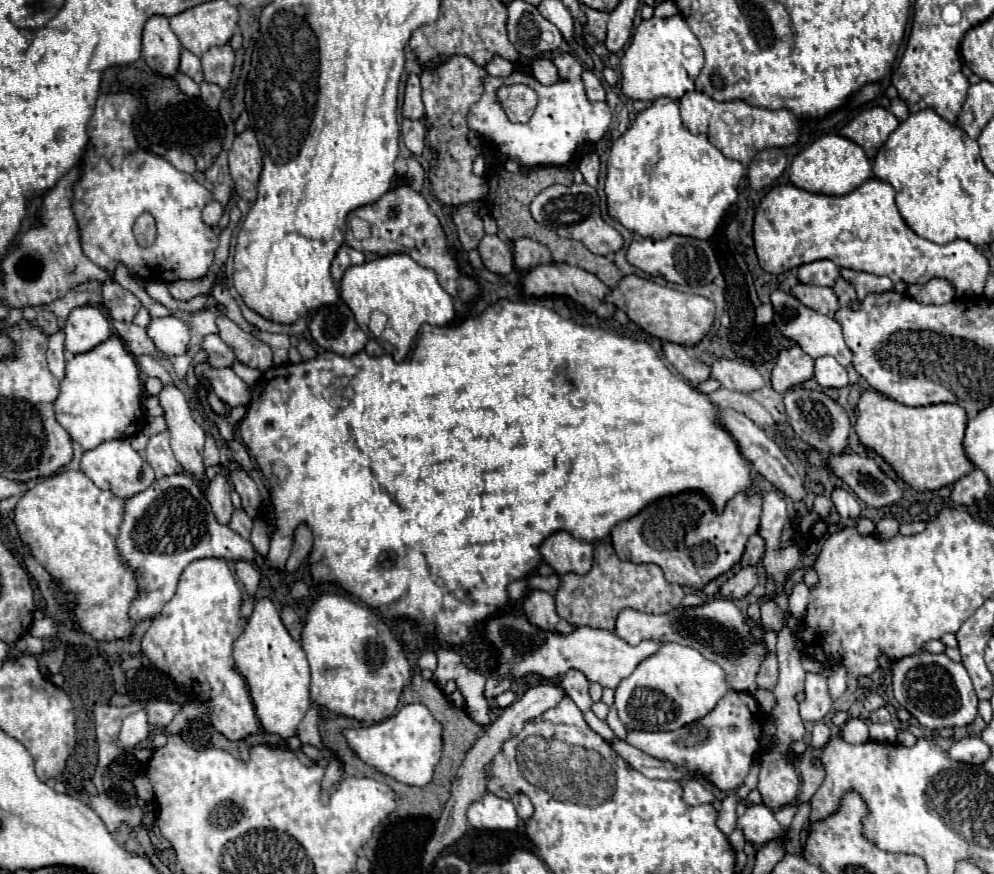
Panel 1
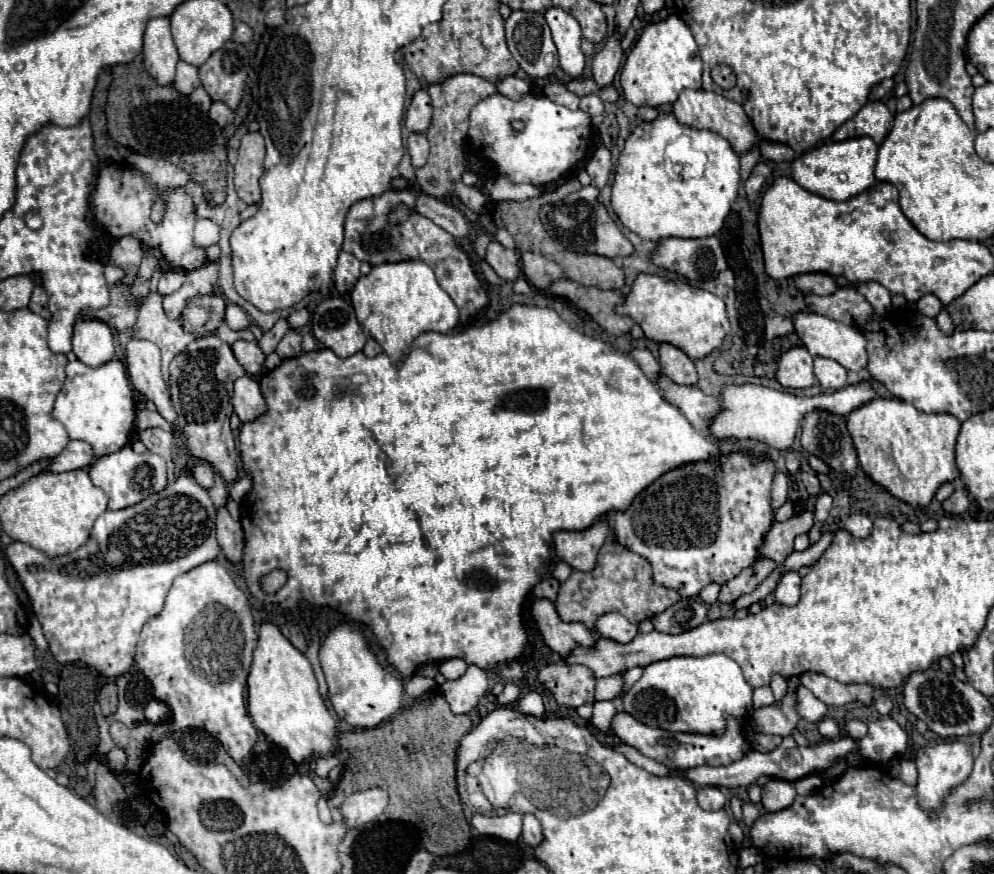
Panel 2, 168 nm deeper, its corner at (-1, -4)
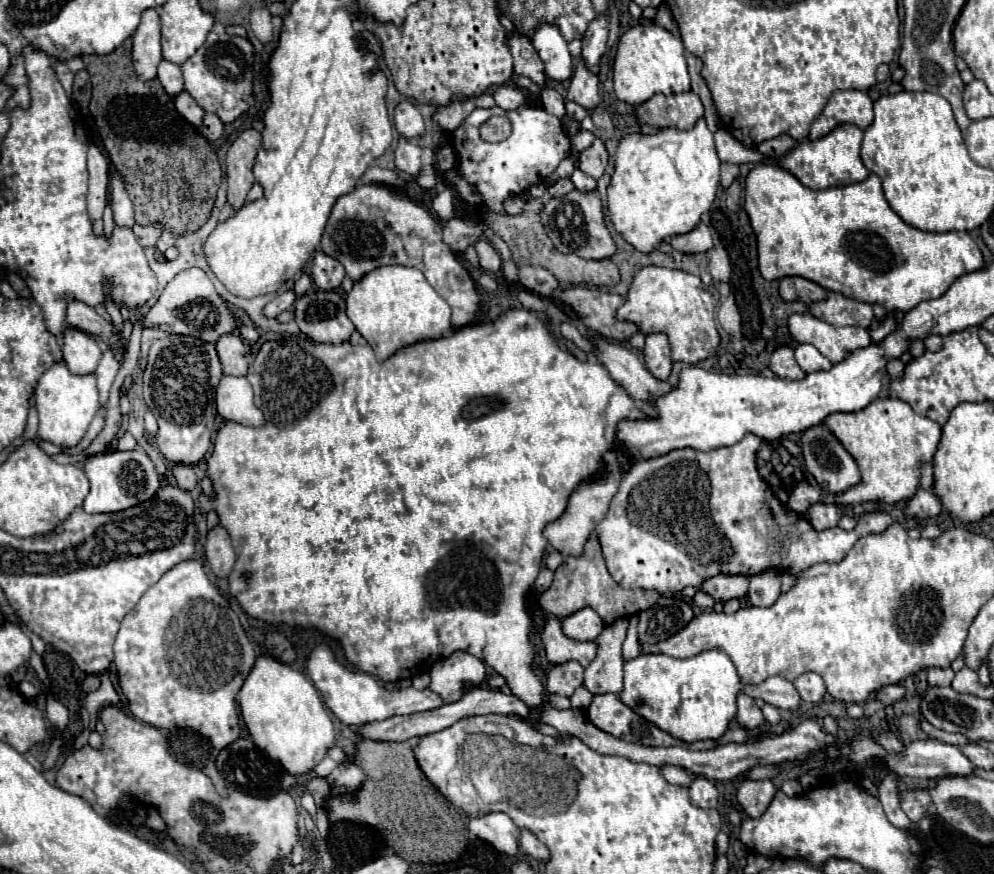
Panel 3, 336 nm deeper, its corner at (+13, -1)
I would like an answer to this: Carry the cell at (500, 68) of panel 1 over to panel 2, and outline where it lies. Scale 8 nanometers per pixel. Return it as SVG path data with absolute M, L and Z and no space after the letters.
M507 75L499 79L495 85L497 85L497 91L503 93L505 97L521 97L523 93L529 93L529 83L517 75Z

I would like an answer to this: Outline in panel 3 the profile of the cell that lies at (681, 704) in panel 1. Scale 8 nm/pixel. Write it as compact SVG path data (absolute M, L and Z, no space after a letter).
M707 650L691 658L673 658L667 654L639 654L637 658L623 664L623 672L625 688L619 698L645 720L653 722L673 738L687 744L697 740L721 738L729 722L735 718L735 698L741 690L745 690L749 696L763 698L767 704L785 710L795 710L801 702L795 686L785 678L773 676L761 686L745 686L737 678L733 662L721 650Z

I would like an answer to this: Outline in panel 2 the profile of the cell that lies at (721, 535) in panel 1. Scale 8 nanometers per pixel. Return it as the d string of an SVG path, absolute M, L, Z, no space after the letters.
M745 453L721 455L721 463L707 461L683 465L665 473L639 493L625 513L613 515L615 537L623 547L651 563L655 583L675 589L681 597L697 597L709 583L727 583L757 559L757 549L773 523L773 511L769 505L773 475L775 467L771 459L757 459Z

